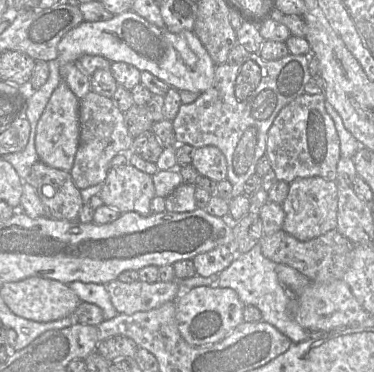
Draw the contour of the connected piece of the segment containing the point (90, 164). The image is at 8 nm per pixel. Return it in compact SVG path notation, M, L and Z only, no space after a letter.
M88 92L79 100L80 136L73 167L70 171L78 189L102 184L111 168L112 158L120 152L130 152L134 138L125 124L124 113L112 98Z

